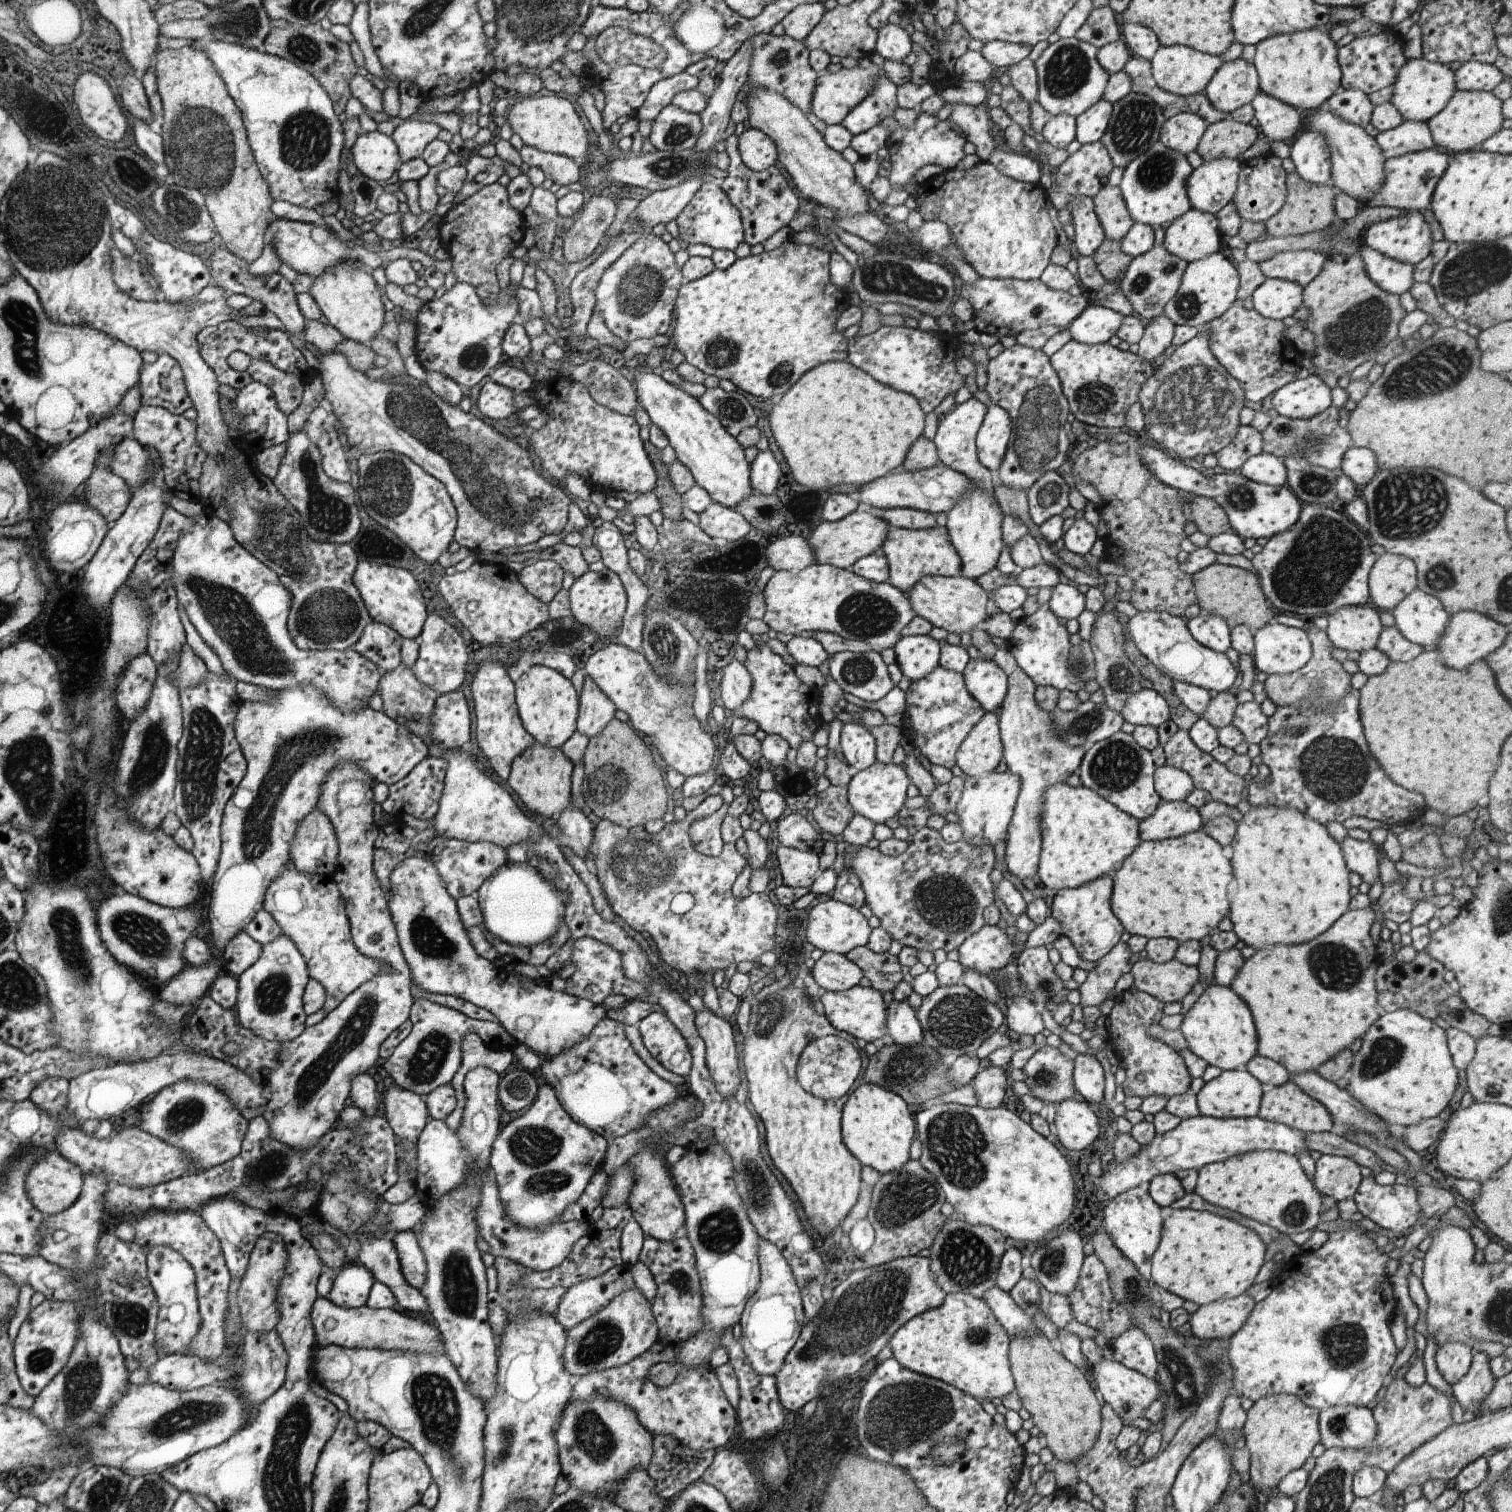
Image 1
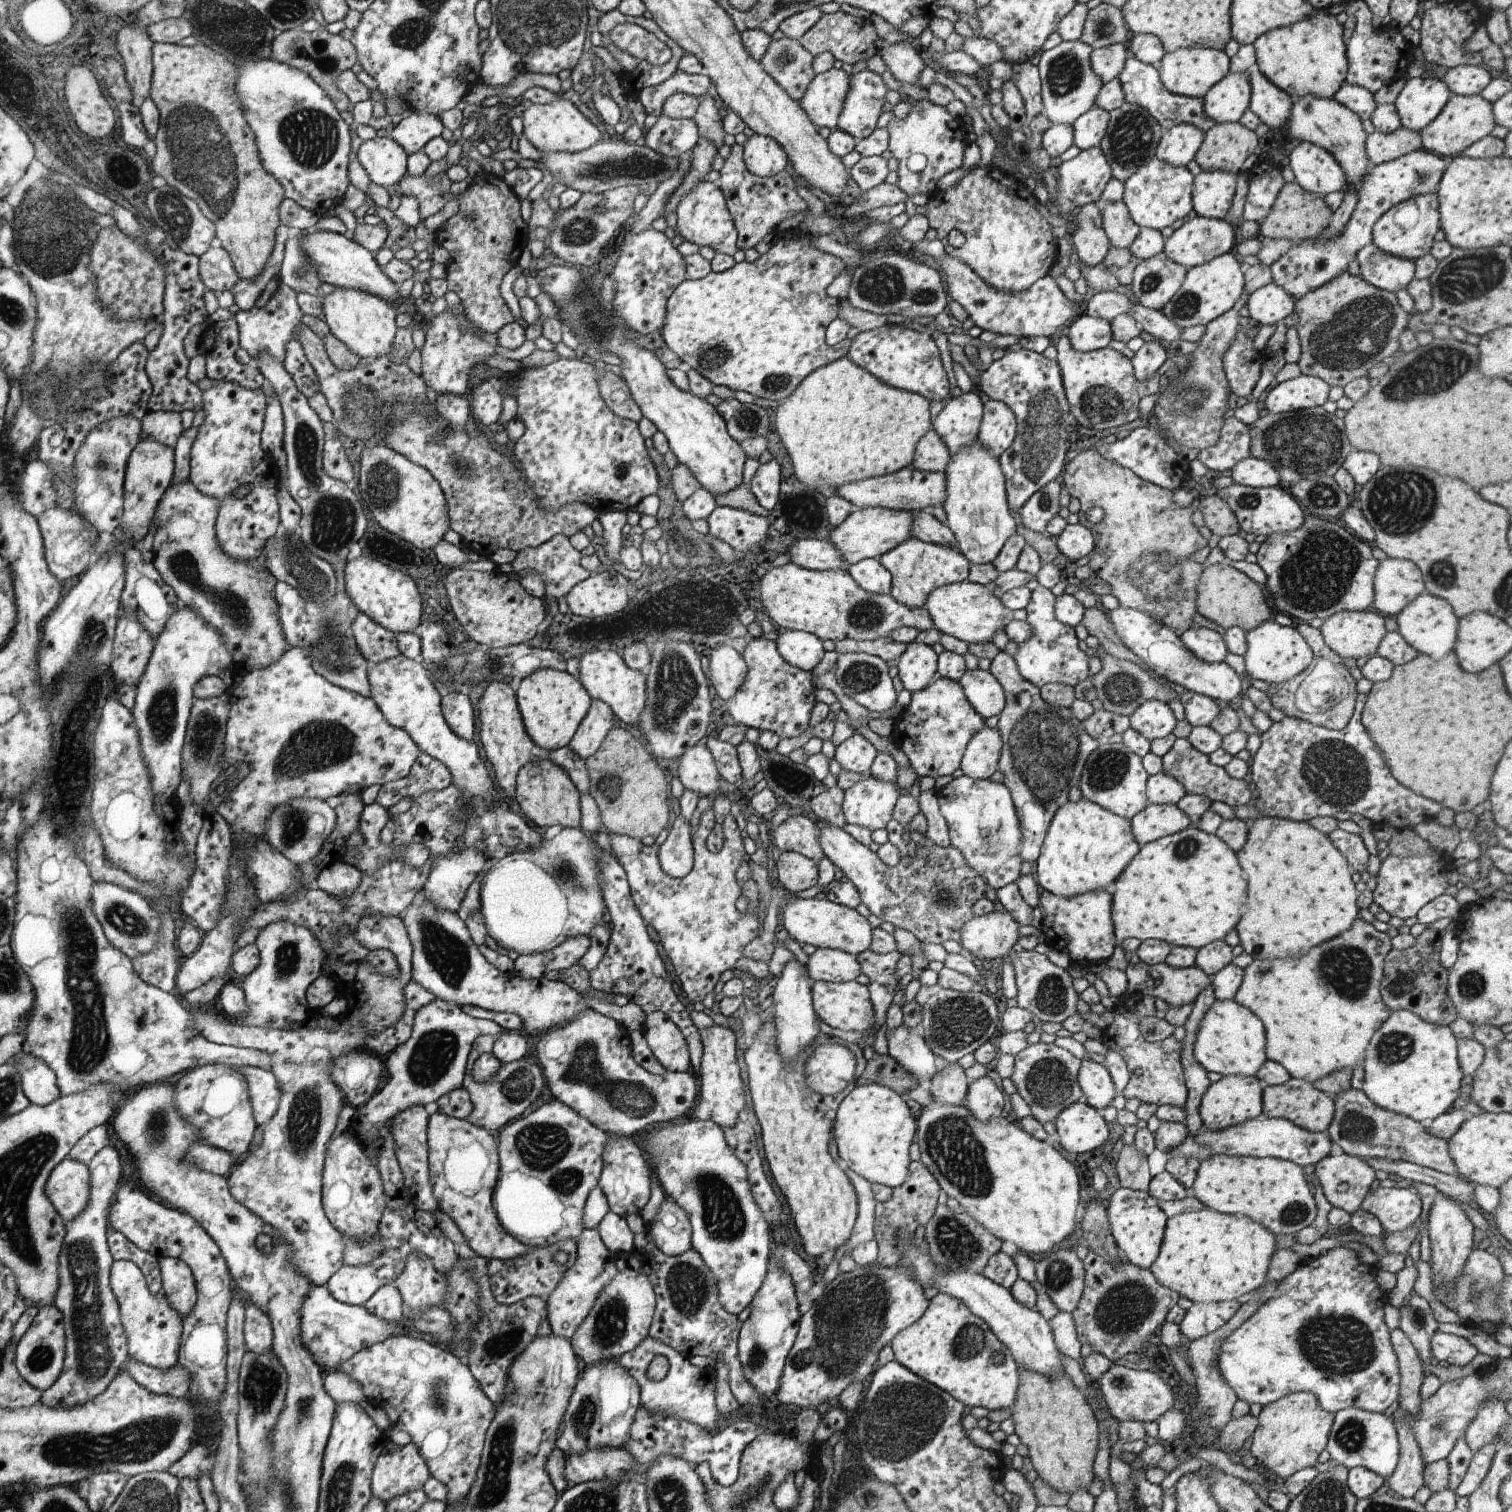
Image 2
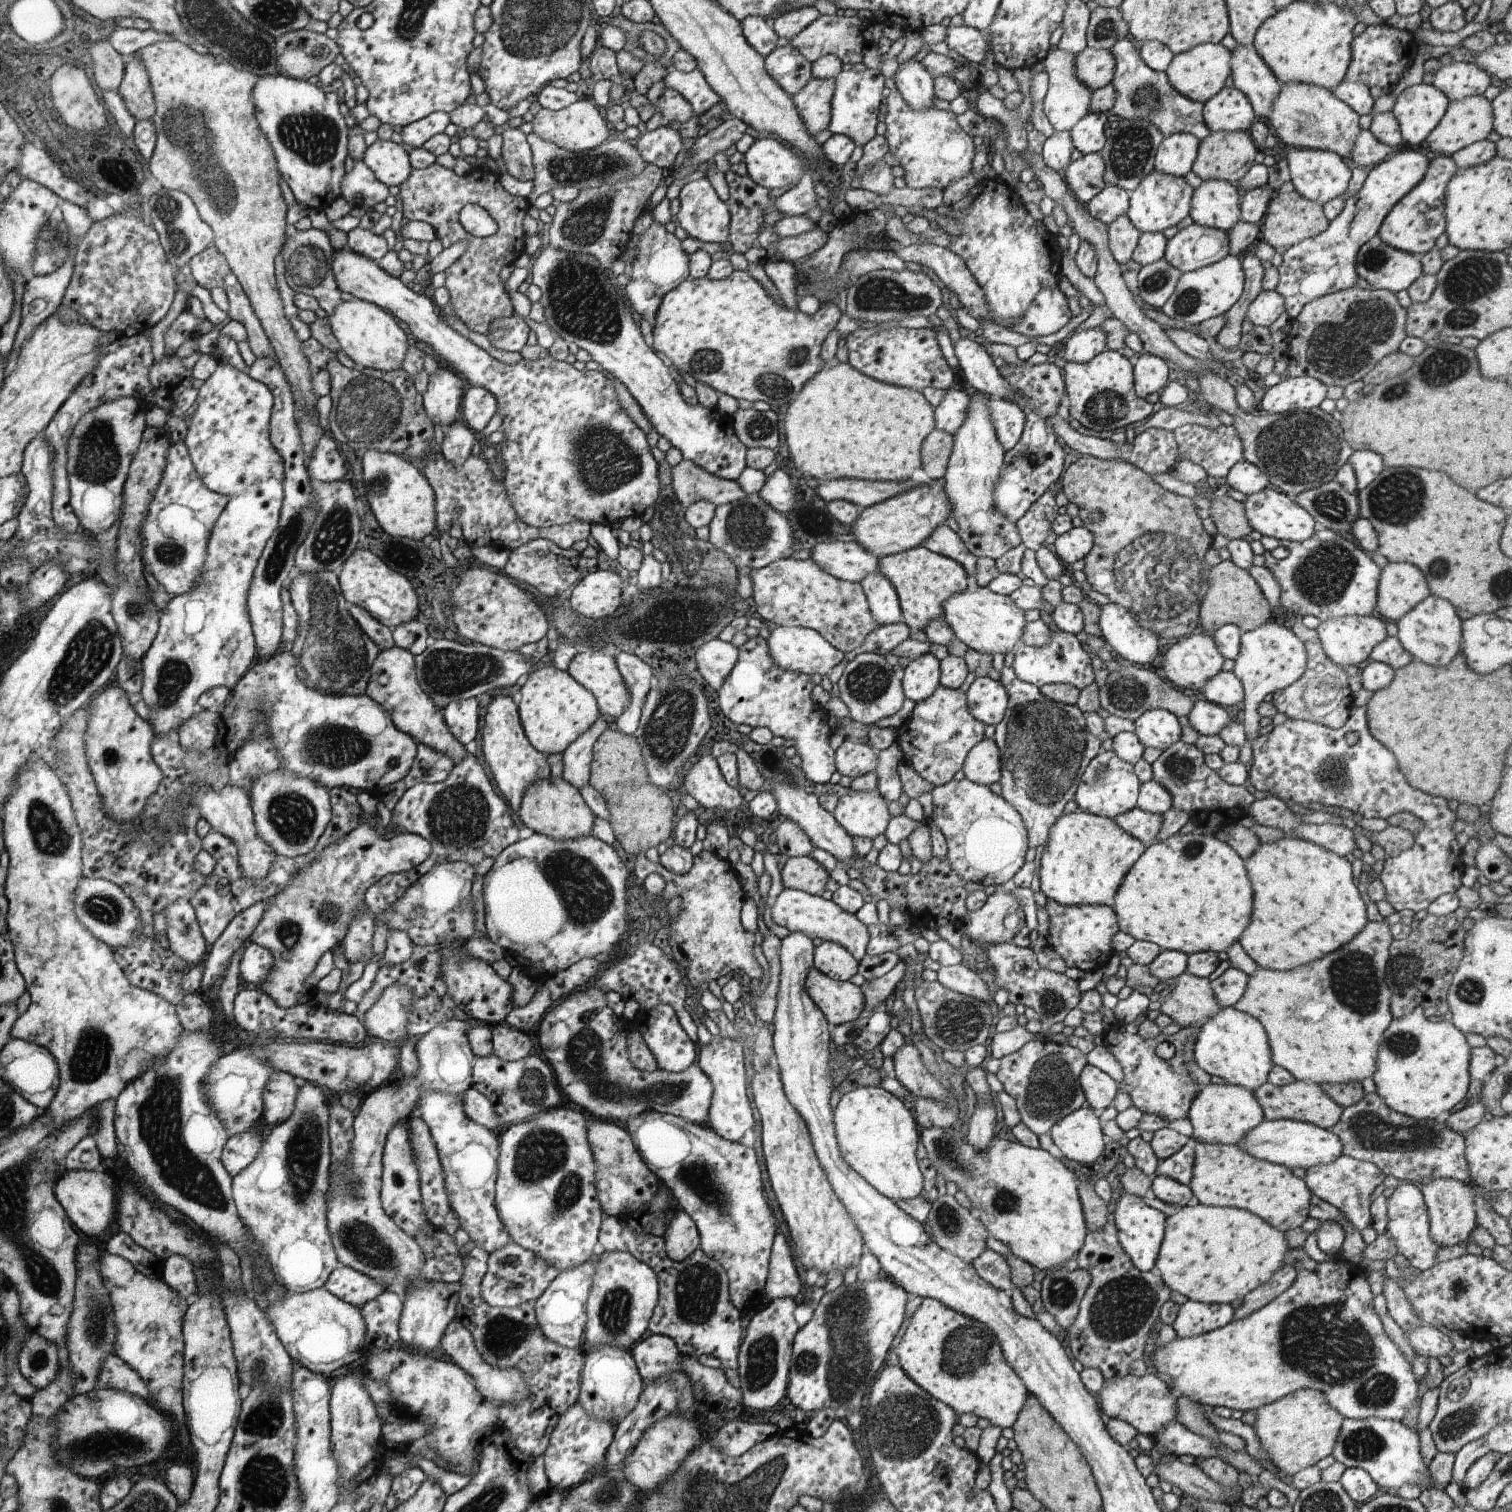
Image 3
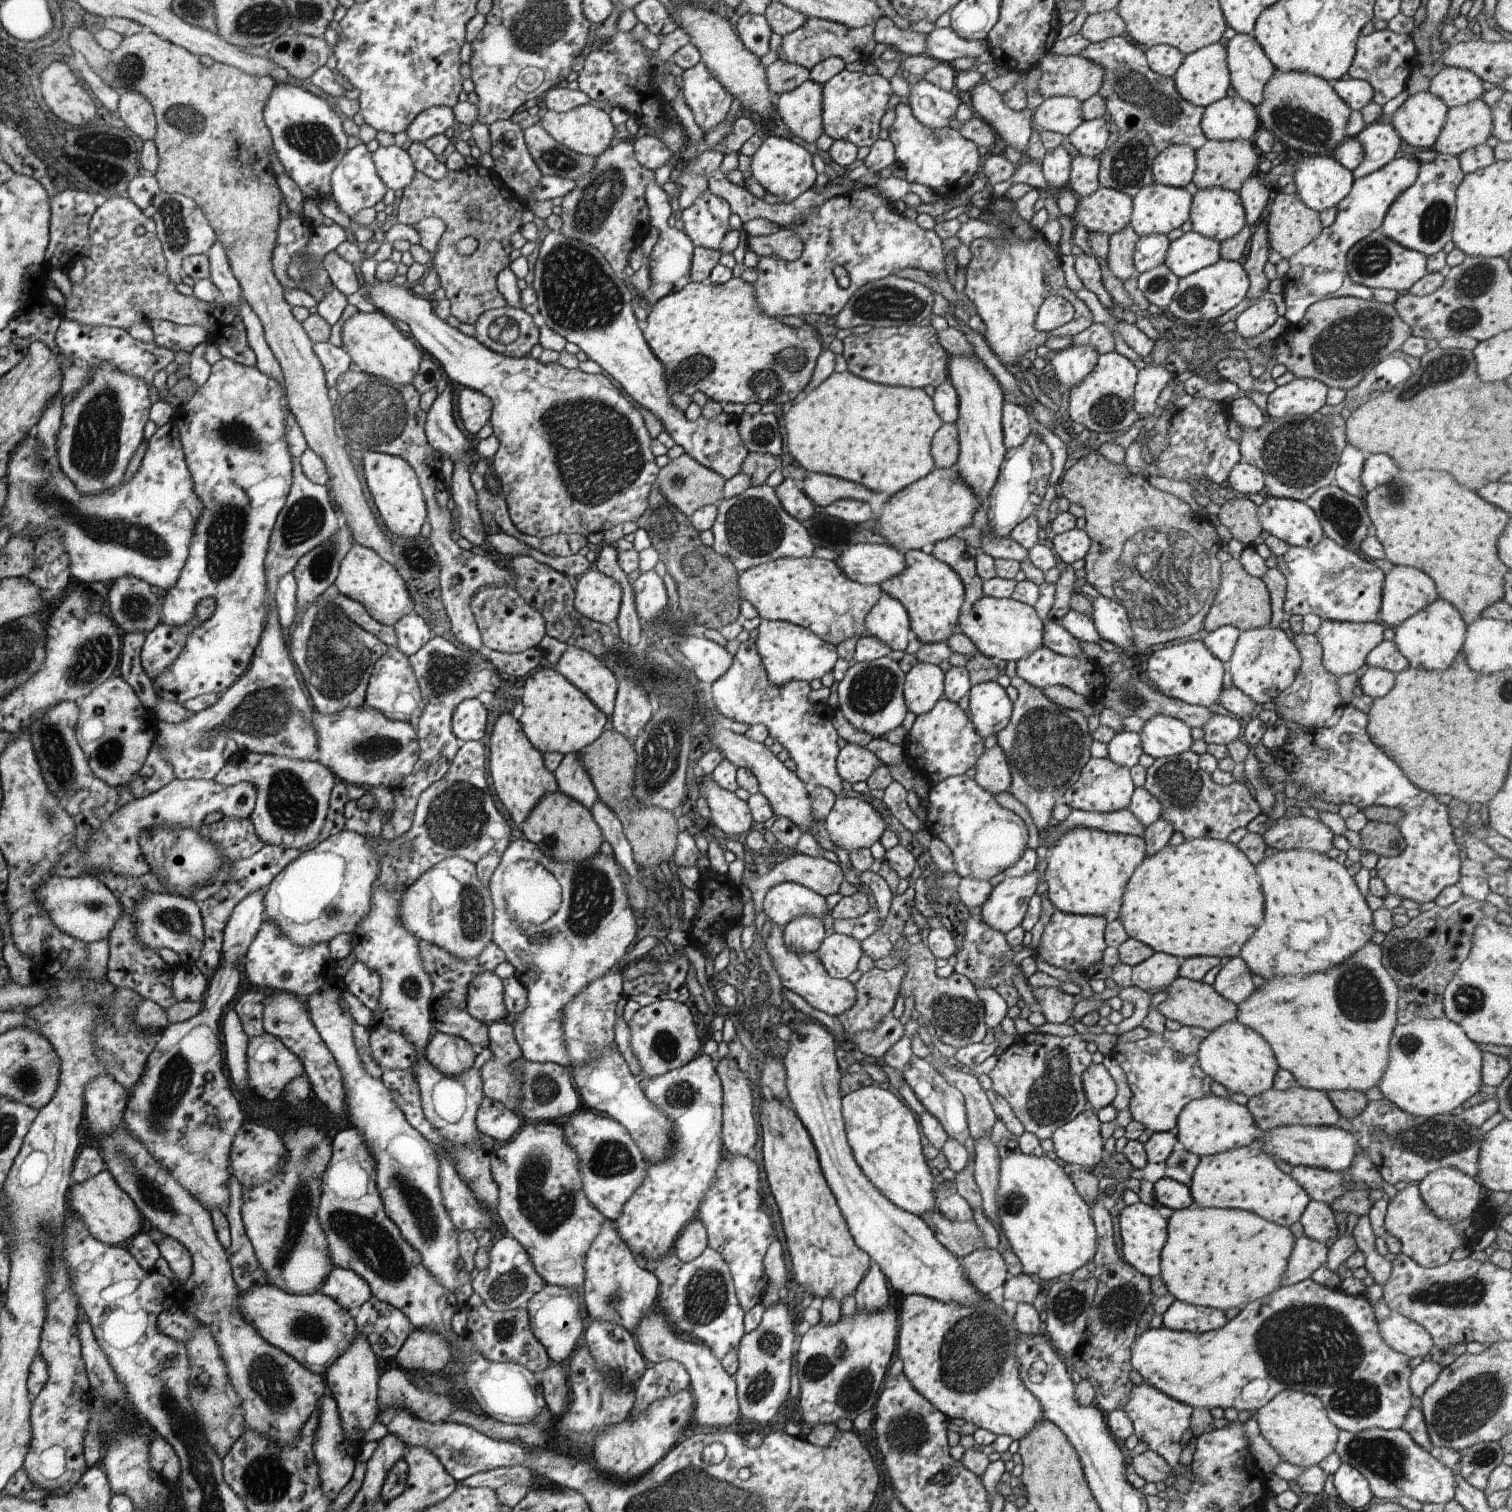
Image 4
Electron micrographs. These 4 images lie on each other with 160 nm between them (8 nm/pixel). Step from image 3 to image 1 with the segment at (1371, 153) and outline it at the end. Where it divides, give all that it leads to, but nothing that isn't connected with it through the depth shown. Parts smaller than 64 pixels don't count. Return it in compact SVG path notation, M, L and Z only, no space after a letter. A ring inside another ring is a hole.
M1405 121L1388 131L1380 131L1375 138L1384 158L1437 148L1429 124L1420 121Z

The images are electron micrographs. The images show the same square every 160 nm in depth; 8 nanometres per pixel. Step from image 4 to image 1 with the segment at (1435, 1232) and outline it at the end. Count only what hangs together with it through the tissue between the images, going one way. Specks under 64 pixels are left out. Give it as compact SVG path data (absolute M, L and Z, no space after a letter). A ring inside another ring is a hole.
M1375 1175L1364 1177L1358 1187L1358 1192L1354 1194L1353 1199L1357 1204L1358 1210L1364 1217L1370 1218L1372 1222L1382 1228L1386 1228L1386 1230L1409 1233L1415 1229L1420 1219L1420 1204L1418 1204L1416 1190L1396 1183L1382 1186L1374 1178Z

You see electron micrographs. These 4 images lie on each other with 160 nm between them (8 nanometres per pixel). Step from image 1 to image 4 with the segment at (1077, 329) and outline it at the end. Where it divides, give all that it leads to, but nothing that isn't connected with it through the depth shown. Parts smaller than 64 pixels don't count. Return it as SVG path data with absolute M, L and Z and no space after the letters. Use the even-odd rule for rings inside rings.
M1090 344L1072 345L1066 350L1056 351L1050 359L1049 367L1054 369L1055 380L1066 390L1072 390L1074 386L1082 384L1084 378L1094 370L1098 356Z

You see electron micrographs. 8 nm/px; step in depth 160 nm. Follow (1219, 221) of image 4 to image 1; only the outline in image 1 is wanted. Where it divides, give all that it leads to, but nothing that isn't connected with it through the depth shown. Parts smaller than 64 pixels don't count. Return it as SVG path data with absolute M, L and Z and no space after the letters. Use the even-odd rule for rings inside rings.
M1230 158L1204 161L1187 179L1191 207L1204 213L1218 214L1233 201L1241 177L1242 162Z

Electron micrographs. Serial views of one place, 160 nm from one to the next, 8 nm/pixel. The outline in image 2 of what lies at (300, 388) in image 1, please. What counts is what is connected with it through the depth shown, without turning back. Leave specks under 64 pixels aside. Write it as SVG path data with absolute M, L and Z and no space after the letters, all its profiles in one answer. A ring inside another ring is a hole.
M274 276L256 305L250 311L241 311L234 318L239 327L239 346L245 349L253 358L260 354L270 354L276 362L284 363L286 358L285 345L298 338L298 326L300 326L300 308L297 304L297 293L282 283L280 276Z

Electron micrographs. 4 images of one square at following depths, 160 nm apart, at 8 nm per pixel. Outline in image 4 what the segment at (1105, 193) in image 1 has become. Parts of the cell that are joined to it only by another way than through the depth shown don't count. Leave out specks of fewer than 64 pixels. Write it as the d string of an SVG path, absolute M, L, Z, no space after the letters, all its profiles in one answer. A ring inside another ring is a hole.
M1130 225L1112 234L1109 238L1108 266L1110 272L1122 282L1126 282L1128 278L1139 277L1133 262L1135 245L1138 240L1138 234Z

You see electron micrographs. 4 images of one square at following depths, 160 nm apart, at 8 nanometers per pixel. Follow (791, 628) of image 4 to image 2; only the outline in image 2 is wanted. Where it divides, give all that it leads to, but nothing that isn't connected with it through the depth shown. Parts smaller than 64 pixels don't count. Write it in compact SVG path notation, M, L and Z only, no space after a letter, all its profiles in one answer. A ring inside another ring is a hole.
M787 629L775 642L782 659L804 671L812 672L826 653L823 641L805 631Z

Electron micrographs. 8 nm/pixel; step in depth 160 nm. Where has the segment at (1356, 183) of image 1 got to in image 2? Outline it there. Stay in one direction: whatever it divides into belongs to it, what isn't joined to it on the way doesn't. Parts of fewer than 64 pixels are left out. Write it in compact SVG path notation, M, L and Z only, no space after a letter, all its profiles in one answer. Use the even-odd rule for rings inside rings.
M1306 94L1293 99L1290 116L1286 123L1288 123L1290 138L1316 144L1334 156L1346 174L1348 187L1350 184L1354 188L1361 185L1372 165L1365 148L1367 133L1362 127L1358 114L1335 102L1333 98L1318 98L1318 96Z

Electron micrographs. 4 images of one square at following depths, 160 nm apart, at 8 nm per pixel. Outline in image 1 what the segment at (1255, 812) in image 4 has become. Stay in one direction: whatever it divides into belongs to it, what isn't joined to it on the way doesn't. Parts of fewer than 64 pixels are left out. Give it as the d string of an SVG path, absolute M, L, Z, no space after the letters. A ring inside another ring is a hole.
M1178 729L1170 739L1163 744L1167 763L1176 768L1186 771L1192 778L1196 789L1202 789L1211 794L1211 797L1218 802L1229 806L1236 806L1242 798L1244 790L1244 777L1235 775L1230 769L1221 762L1218 762L1211 753L1204 752L1196 746L1196 743L1190 738L1189 732L1184 729Z

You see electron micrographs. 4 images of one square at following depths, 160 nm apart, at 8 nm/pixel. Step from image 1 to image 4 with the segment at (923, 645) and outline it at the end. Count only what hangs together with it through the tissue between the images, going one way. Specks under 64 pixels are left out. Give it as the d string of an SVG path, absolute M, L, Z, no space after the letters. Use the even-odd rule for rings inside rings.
M919 662L908 674L904 682L904 697L908 711L915 714L928 714L940 698L944 697L945 673L934 664Z

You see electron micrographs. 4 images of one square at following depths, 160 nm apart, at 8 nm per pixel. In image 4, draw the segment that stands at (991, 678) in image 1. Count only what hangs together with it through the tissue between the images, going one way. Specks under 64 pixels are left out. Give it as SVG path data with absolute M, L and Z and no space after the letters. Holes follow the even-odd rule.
M997 681L974 685L968 696L970 720L984 741L990 735L998 736L1010 724L1014 704Z

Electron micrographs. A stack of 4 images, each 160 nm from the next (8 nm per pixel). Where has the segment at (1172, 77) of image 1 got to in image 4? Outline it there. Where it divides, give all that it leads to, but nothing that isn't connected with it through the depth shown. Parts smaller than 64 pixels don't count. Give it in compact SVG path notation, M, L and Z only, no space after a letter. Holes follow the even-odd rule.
M1222 42L1206 46L1197 52L1184 56L1184 60L1176 73L1173 80L1177 92L1183 100L1206 108L1222 98L1226 98L1228 89L1231 86L1230 72L1227 66L1226 48Z

